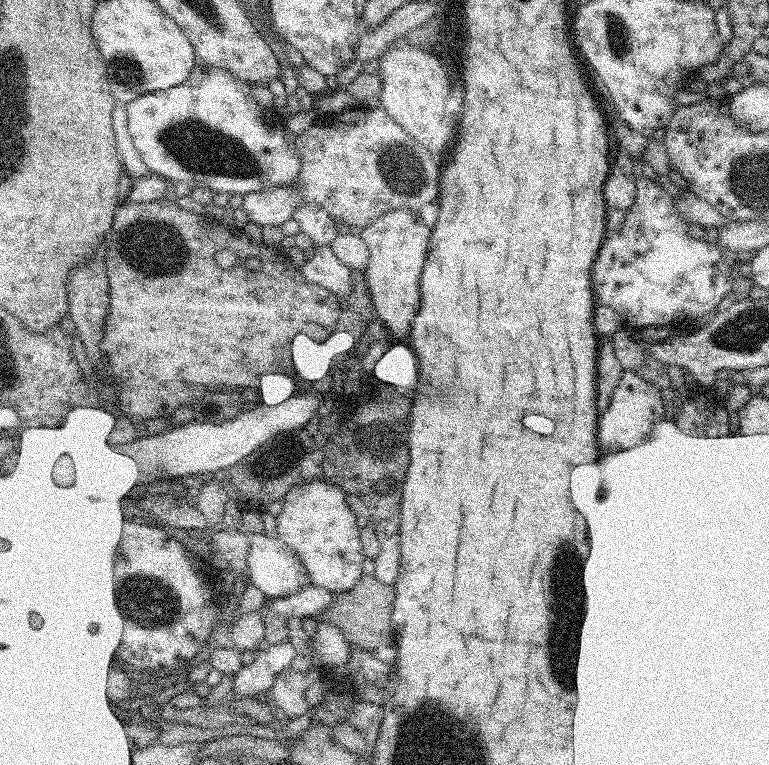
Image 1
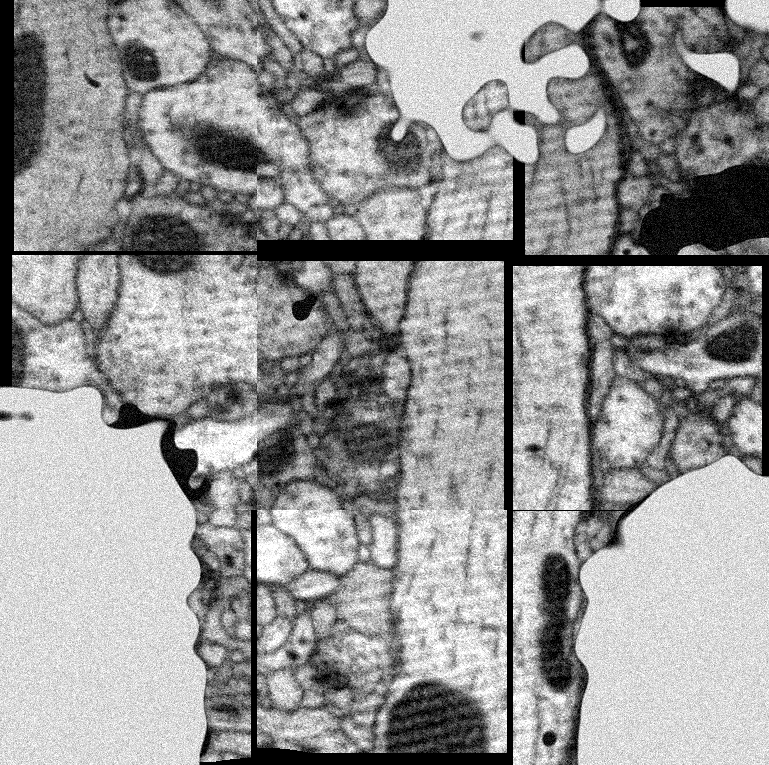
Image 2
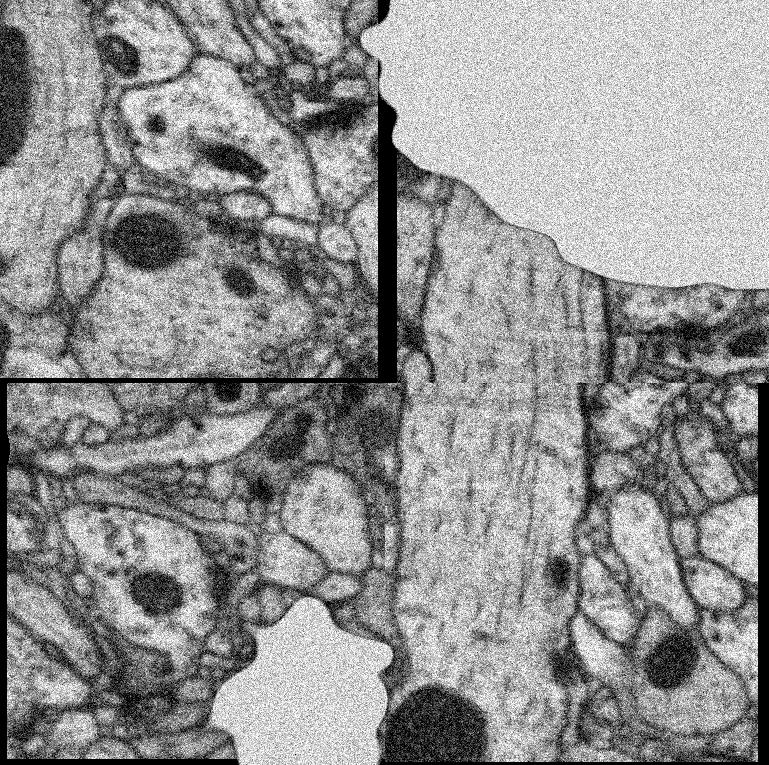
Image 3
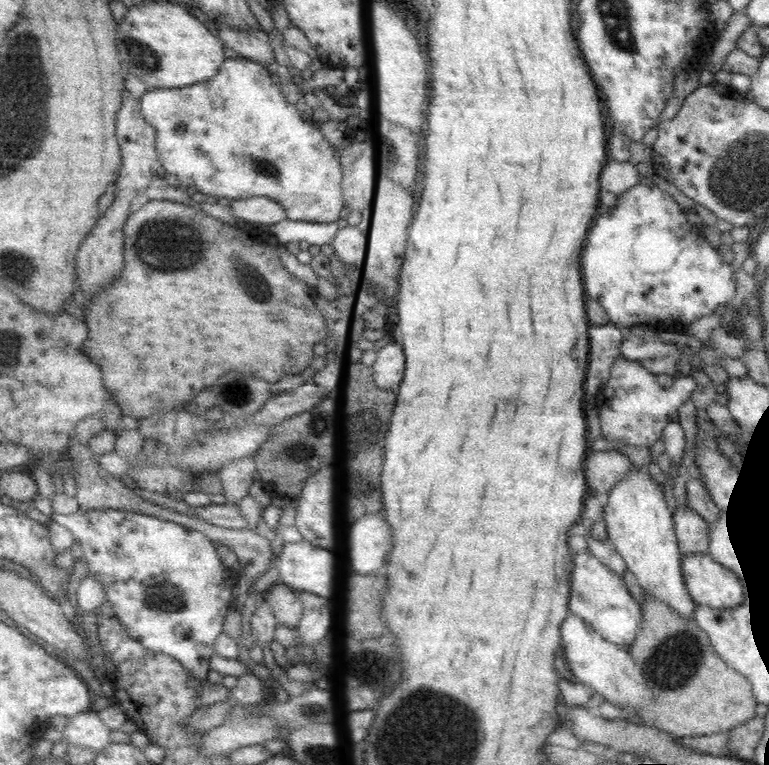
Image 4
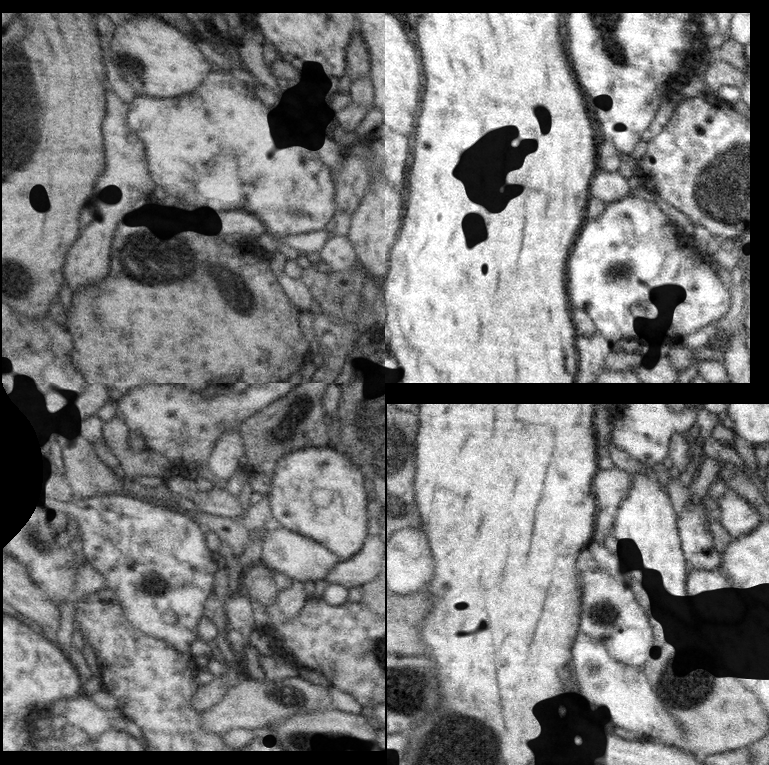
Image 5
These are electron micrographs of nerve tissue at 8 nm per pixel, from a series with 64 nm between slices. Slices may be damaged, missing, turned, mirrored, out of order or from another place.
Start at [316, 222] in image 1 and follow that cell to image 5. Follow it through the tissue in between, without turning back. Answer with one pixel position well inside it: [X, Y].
[220, 149]

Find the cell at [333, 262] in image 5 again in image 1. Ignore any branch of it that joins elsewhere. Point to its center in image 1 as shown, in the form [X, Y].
[354, 251]

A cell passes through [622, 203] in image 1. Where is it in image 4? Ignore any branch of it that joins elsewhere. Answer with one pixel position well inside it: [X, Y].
[617, 178]

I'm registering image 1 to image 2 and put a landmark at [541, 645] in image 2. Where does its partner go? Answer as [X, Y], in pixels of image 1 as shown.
[554, 644]

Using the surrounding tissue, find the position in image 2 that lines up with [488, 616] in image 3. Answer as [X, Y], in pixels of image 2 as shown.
[493, 606]

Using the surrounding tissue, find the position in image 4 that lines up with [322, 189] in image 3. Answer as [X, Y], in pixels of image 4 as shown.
[343, 194]

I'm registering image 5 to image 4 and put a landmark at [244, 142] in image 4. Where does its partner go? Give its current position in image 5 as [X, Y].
[227, 154]

